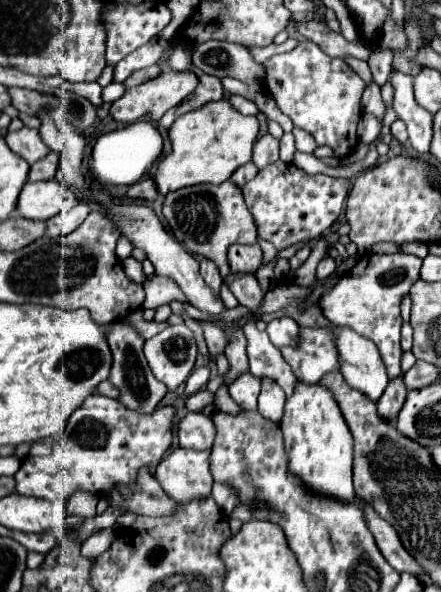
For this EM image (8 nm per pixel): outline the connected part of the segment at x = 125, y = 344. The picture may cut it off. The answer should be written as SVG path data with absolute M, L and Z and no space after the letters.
M116 321L114 323L114 329L110 331L108 335L108 345L110 345L110 351L112 351L112 369L110 369L110 377L108 381L118 389L118 401L126 407L126 409L134 409L142 415L150 415L154 413L154 409L158 407L158 403L162 401L162 397L166 395L168 387L164 383L160 383L150 367L148 367L148 361L144 359L144 353L142 353L142 345L144 345L144 339L140 339L136 335L136 331L132 331L132 327L128 327L126 323L122 321Z

